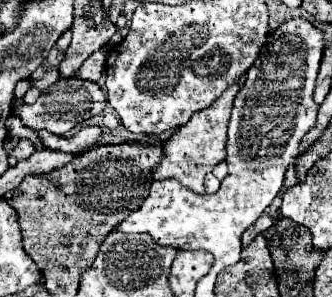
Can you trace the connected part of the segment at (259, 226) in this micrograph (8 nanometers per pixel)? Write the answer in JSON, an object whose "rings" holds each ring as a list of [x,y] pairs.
{"rings":[[[264,213],[260,219],[258,219],[258,223],[254,223],[254,227],[250,227],[250,231],[246,231],[246,235],[242,237],[242,243],[244,245],[248,245],[258,233],[262,233],[262,231],[266,231],[268,227],[272,227],[274,225],[274,217],[270,217],[268,213]]]}

